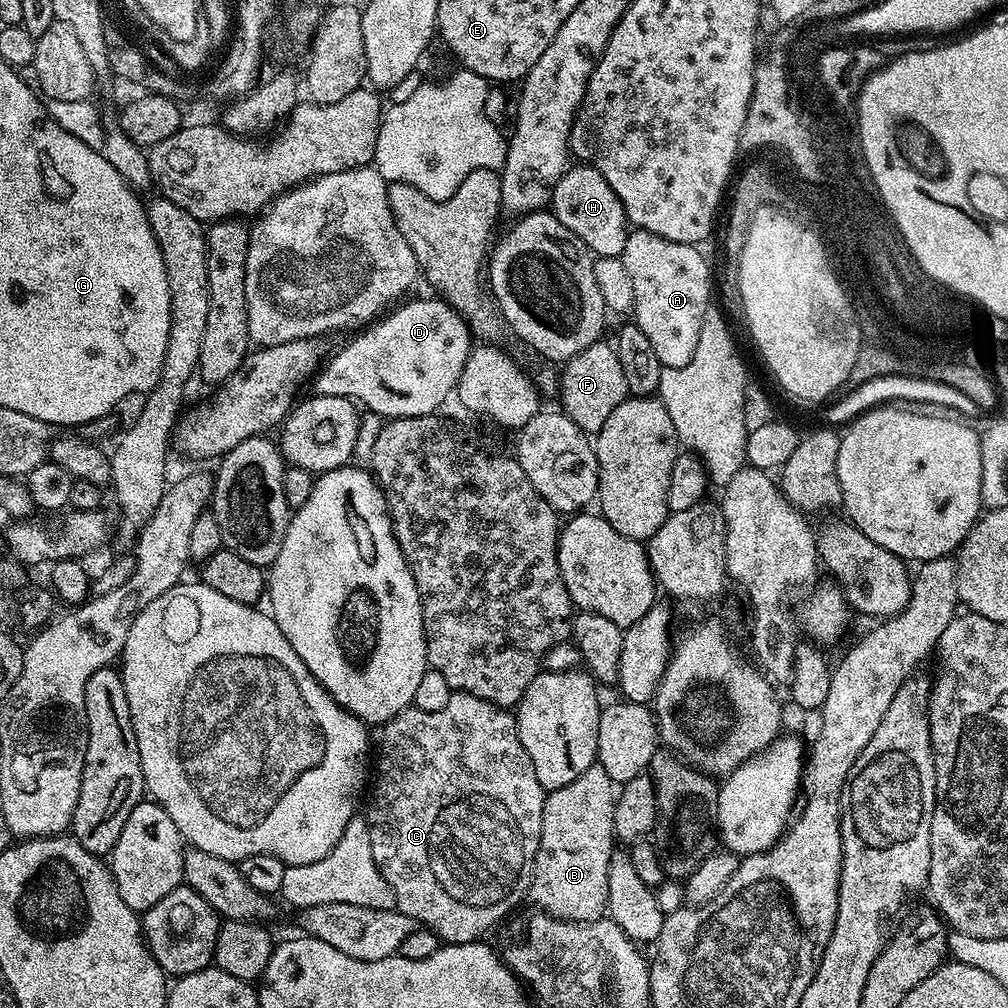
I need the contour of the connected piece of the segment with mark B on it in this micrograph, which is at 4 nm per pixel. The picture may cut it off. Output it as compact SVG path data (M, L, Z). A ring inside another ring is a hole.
M597 762L570 786L553 788L544 798L544 825L532 871L530 900L557 920L598 920L608 906L608 863L614 851L617 785Z

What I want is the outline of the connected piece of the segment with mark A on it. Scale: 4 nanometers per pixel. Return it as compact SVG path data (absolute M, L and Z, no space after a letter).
M641 228L629 231L623 261L634 282L634 323L650 338L663 367L684 367L694 357L703 315L710 305L708 260L695 244L670 242Z

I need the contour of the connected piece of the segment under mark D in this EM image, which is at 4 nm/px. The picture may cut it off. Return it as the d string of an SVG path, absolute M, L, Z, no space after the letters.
M439 298L431 299L401 303L383 318L369 323L361 331L365 331L361 336L342 345L333 356L331 353L321 363L316 369L316 375L311 377L311 391L318 396L346 398L385 418L431 416L439 413L443 409L440 407L443 406L444 399L453 395L456 383L460 381L462 366L466 366L466 358L474 347L474 337L468 330L468 323L450 305Z

